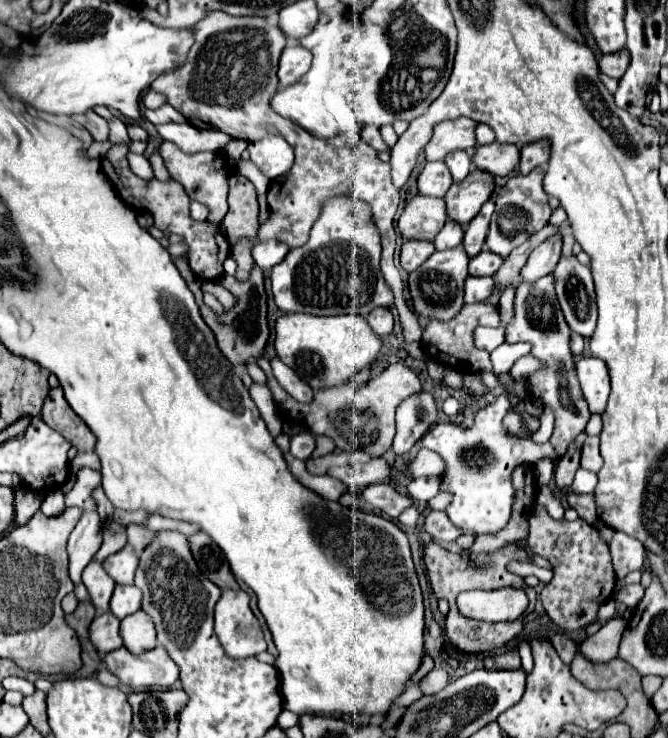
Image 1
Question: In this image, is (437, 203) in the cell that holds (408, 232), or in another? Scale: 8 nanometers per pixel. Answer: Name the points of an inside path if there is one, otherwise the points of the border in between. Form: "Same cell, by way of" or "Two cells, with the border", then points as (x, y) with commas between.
Same cell, by way of (406, 225)

